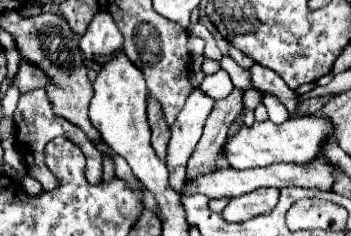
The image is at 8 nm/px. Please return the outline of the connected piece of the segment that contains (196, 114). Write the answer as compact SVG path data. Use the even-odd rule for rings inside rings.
M195 88L187 98L175 124L171 126L167 168L169 168L169 184L175 192L181 190L181 184L185 184L187 160L191 158L193 148L201 138L203 124L211 114L213 104L215 100L211 96L207 96L201 88Z

